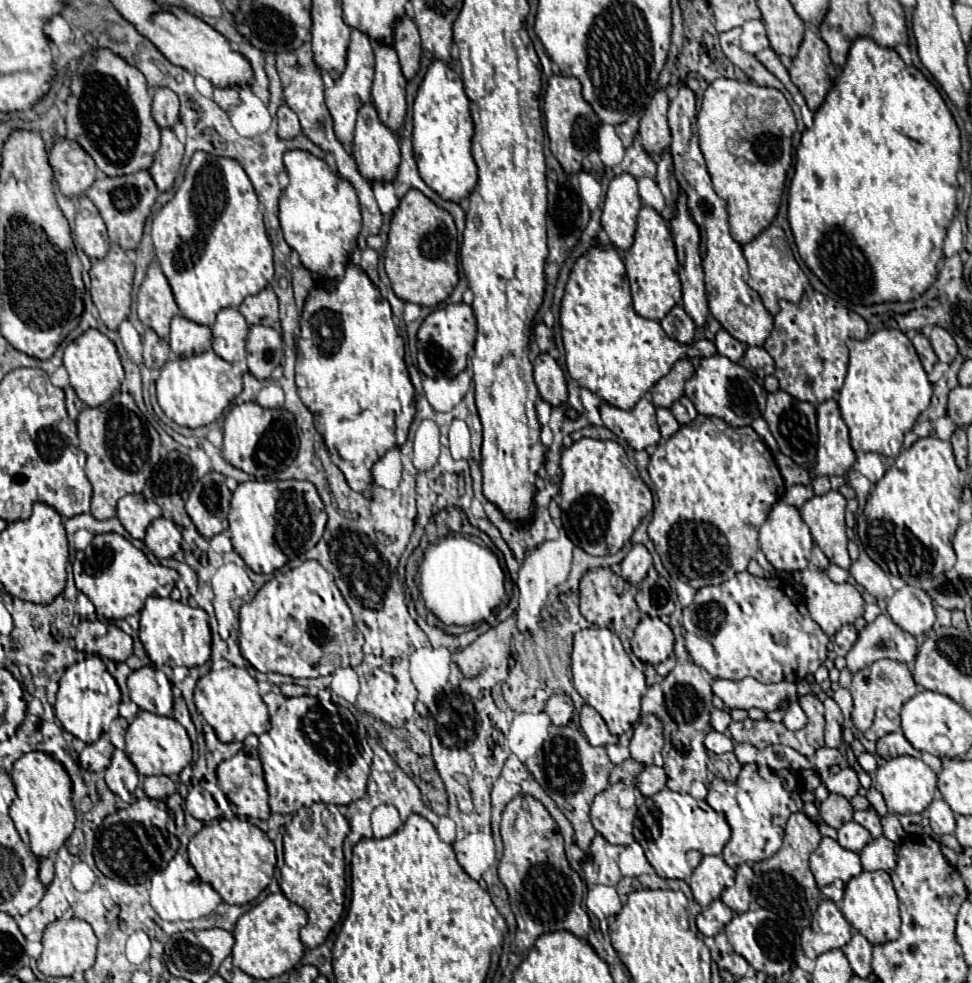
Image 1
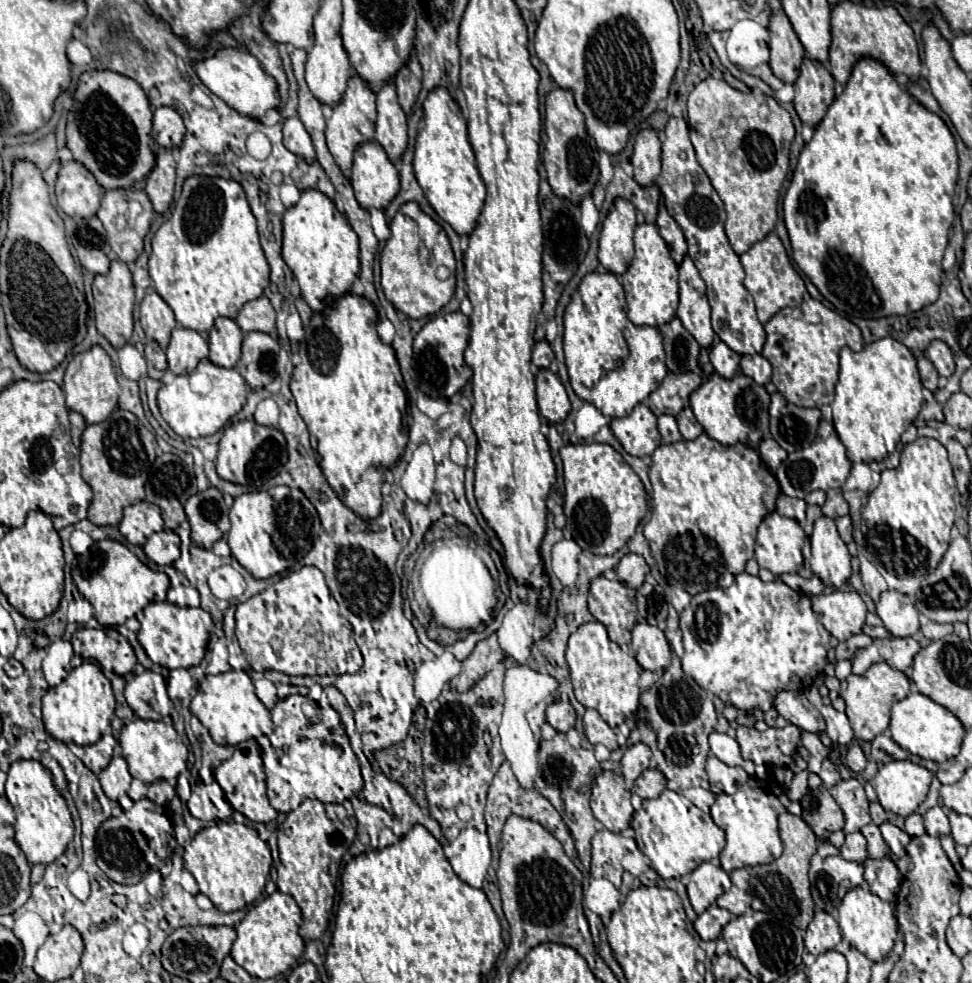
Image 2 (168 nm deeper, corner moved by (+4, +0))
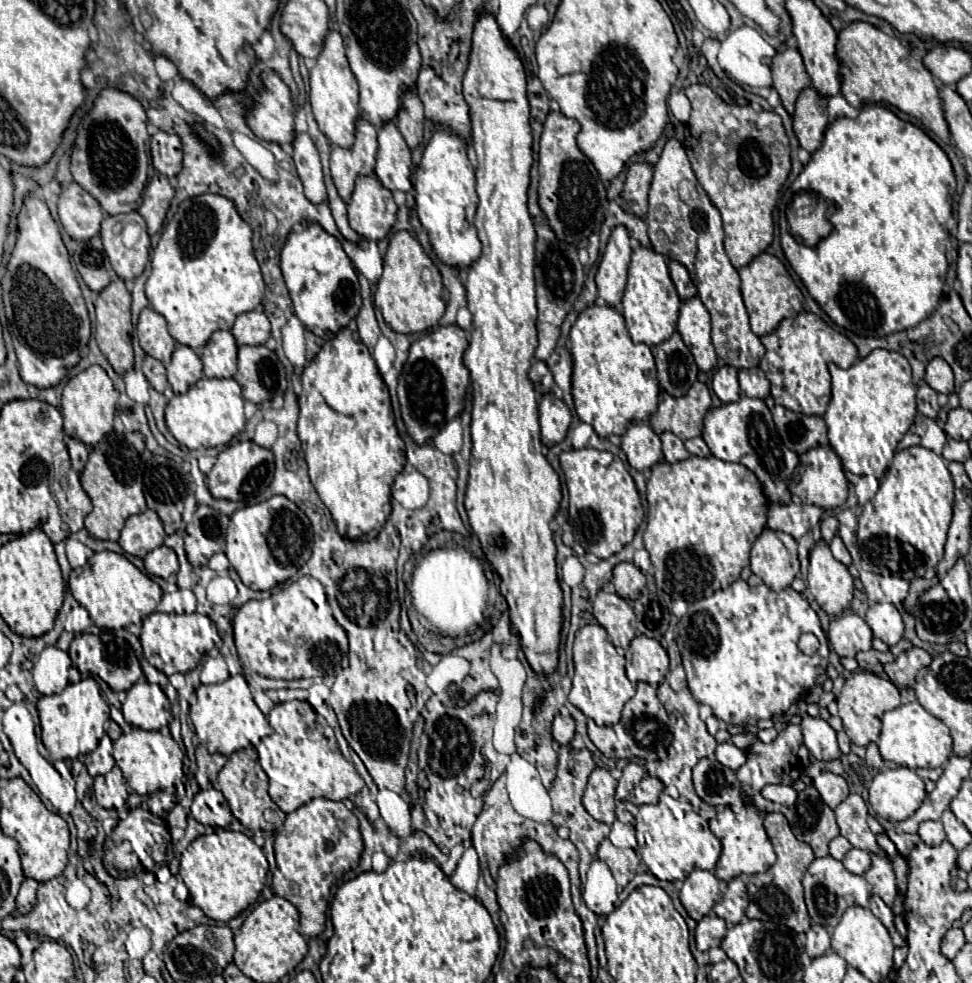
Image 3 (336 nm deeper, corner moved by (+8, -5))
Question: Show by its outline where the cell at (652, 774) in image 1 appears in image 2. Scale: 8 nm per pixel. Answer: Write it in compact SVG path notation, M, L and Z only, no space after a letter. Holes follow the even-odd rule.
M646 769L634 783L632 793L636 793L642 799L654 799L662 793L666 787L666 777L658 769Z

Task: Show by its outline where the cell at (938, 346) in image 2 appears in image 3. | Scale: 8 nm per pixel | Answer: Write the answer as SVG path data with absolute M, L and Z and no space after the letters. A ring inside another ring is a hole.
M934 358L928 362L926 366L926 384L940 392L940 394L952 394L954 392L954 374L952 374L952 368L948 366L948 362L940 360L940 358Z

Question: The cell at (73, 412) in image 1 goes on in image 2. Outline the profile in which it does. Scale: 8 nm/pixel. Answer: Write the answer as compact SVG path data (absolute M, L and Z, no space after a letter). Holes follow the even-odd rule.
M70 411L70 427L72 427L72 441L78 447L80 445L80 431L86 427L84 417L80 413L76 413L76 411Z

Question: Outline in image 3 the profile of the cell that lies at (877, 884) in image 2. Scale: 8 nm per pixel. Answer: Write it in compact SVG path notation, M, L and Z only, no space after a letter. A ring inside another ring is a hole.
M872 896L872 898L870 898L870 910L872 910L872 914L874 914L886 928L890 928L890 926L894 924L894 914L892 914L890 906L886 906L878 896Z

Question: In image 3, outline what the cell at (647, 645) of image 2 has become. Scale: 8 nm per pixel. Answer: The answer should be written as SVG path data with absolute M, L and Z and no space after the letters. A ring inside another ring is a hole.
M636 636L632 640L625 658L626 676L632 684L648 682L652 686L658 686L668 672L666 650L660 646L660 642L646 636Z

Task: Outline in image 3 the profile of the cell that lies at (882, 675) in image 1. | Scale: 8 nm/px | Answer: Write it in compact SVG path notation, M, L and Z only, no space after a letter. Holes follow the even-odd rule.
M856 670L844 682L842 694L836 702L838 702L838 710L840 710L838 716L844 722L844 732L848 734L848 738L856 746L868 746L870 742L876 742L878 736L880 736L880 726L882 726L880 718L882 718L882 714L888 712L888 710L894 710L896 706L900 706L900 692L890 680L880 678L880 676L876 676L872 672L866 672L866 670Z

